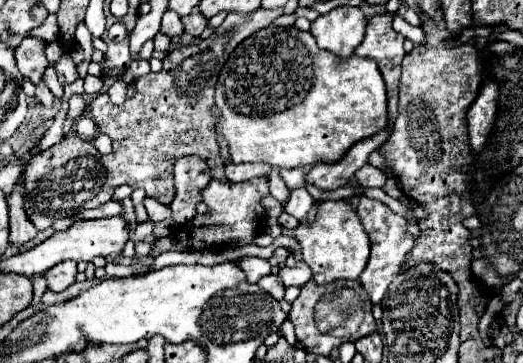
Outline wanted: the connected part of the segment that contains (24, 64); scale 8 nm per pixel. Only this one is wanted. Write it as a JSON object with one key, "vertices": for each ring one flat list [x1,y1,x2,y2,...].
{"vertices":[[27,38,19,44,17,52,17,66,19,72,29,78,33,84,37,84,47,68,47,58,45,58,45,42,41,38]]}

